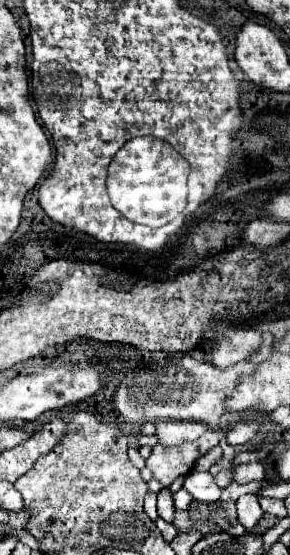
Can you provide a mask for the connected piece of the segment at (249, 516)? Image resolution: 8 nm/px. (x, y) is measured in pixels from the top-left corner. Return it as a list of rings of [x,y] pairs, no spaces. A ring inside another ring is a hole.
[[[242,495],[236,501],[236,507],[238,507],[238,521],[246,527],[246,531],[252,531],[254,525],[258,523],[258,519],[264,515],[264,511],[258,505],[256,495]]]

